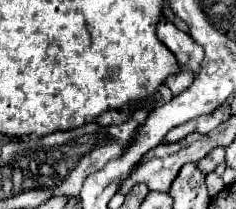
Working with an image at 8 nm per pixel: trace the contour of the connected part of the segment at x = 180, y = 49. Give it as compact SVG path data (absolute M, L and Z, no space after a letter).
M166 16L158 20L158 38L174 52L180 64L186 64L192 72L202 64L202 46L198 46L190 34L180 32Z

